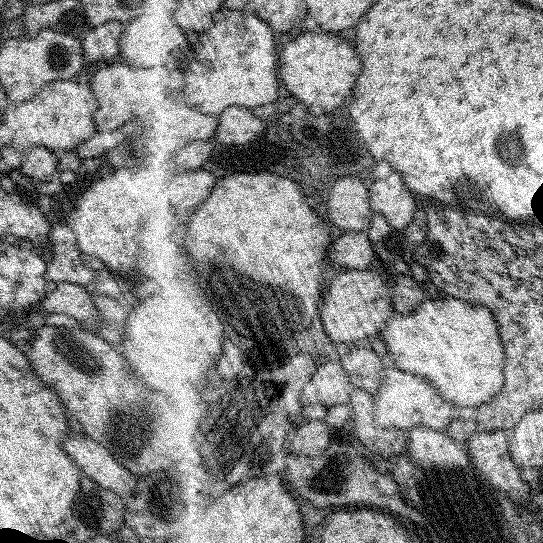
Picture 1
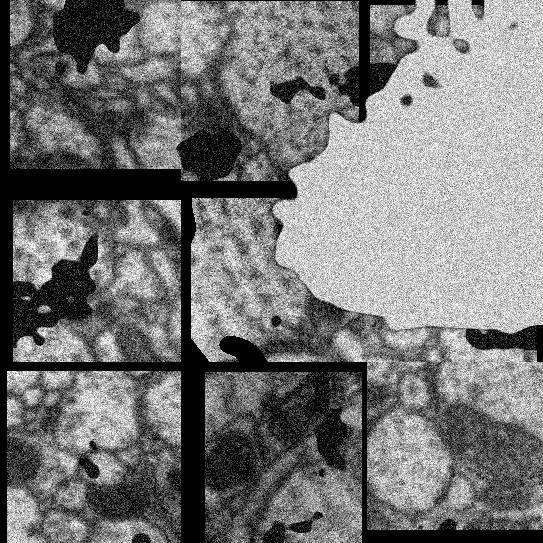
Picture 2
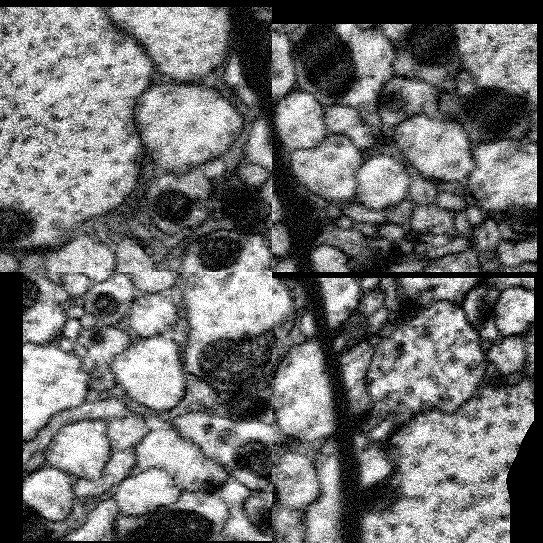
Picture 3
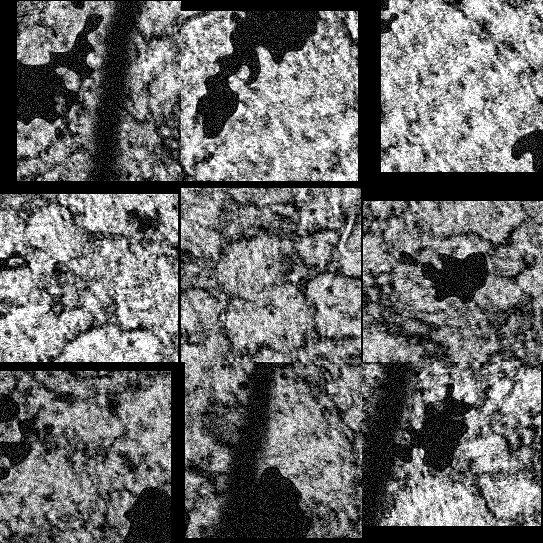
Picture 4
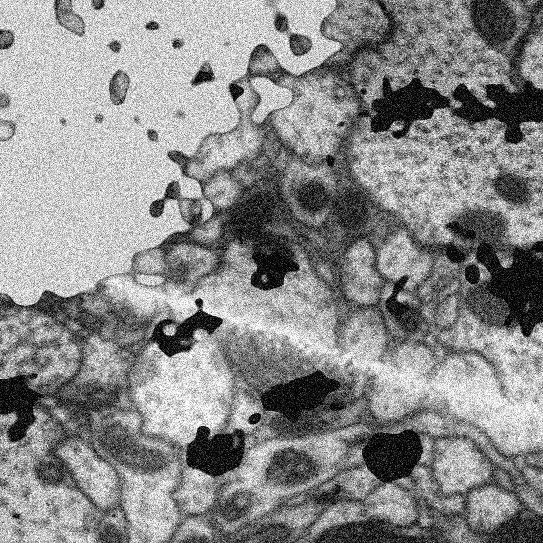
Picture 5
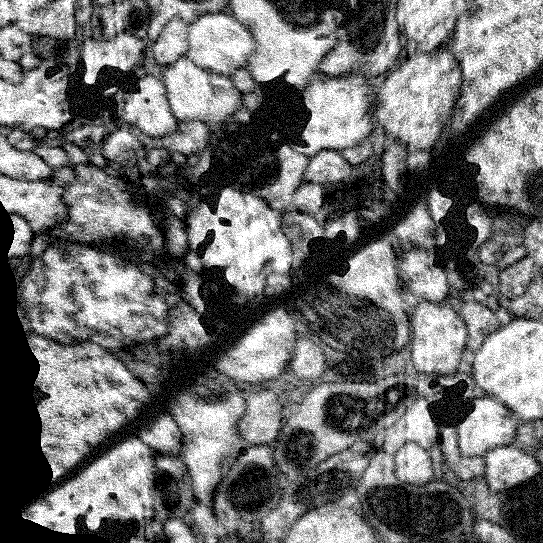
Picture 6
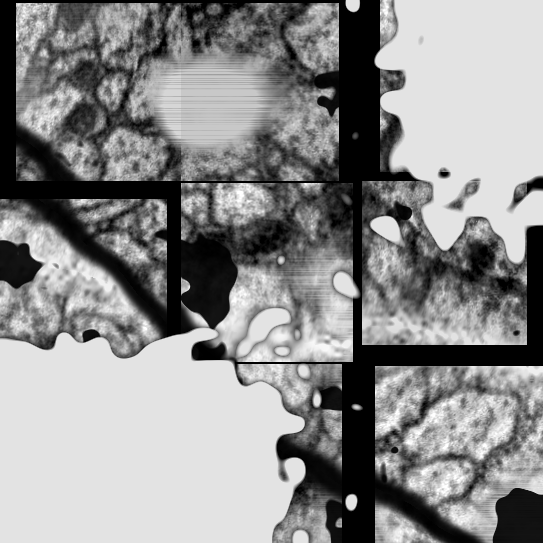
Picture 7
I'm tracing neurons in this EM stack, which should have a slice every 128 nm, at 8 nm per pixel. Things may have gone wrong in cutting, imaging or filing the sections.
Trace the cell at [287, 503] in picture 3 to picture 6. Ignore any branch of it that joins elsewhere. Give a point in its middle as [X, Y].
[262, 426]

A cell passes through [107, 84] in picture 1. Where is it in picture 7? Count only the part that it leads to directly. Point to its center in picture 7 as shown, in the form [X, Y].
[132, 161]

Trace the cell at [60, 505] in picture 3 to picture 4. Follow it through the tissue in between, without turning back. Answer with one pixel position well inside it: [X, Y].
[488, 291]

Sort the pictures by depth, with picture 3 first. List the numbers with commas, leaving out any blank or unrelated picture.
3, 5, 6, 2, 1, 4, 7

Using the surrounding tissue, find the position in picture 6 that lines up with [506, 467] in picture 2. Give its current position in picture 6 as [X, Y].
[361, 338]

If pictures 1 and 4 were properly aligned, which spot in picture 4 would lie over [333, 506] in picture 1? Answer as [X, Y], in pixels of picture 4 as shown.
[513, 517]

